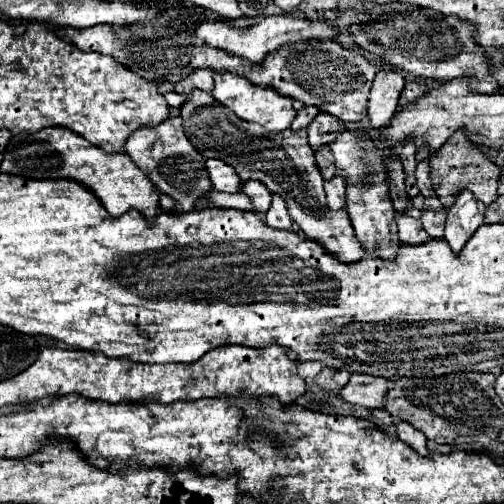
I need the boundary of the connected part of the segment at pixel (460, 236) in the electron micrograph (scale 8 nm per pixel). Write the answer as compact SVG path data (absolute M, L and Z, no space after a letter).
M463 191L455 195L453 205L447 209L445 221L445 241L451 245L455 253L463 249L463 245L471 239L475 229L483 225L485 205L475 199L471 191Z

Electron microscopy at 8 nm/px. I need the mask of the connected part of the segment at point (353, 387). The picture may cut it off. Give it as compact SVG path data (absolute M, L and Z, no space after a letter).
M351 375L349 383L339 391L339 397L351 405L375 409L383 405L383 395L389 389L389 379L371 375Z

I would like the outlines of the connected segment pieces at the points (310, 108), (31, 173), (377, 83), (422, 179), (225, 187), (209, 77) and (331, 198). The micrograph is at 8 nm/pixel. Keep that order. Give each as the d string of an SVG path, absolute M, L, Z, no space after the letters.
M305 105L303 109L299 109L299 111L297 111L297 117L295 117L293 123L291 123L291 131L305 129L305 127L315 119L317 113L319 113L319 109L317 109L315 105Z
M45 127L35 133L19 133L11 137L1 163L1 173L21 175L27 179L59 179L69 177L93 189L103 207L113 215L123 215L127 209L139 209L145 217L155 217L159 211L159 193L145 173L125 153L105 153L67 127Z
M387 69L377 71L371 85L369 107L367 107L367 115L373 129L381 129L391 121L391 117L397 111L397 101L403 85L405 85L405 79L399 73L387 71Z
M423 159L417 163L417 187L423 197L435 197L435 189L431 183L431 167L429 159Z
M207 159L205 167L207 167L213 189L225 191L225 193L237 193L239 191L241 179L237 177L237 173L227 163L223 163L221 159Z
M195 69L175 85L175 91L189 95L195 87L203 89L203 91L209 91L211 85L213 85L213 71L211 69Z
M333 177L325 181L325 193L327 193L327 203L331 209L343 209L345 205L345 181L343 177Z

